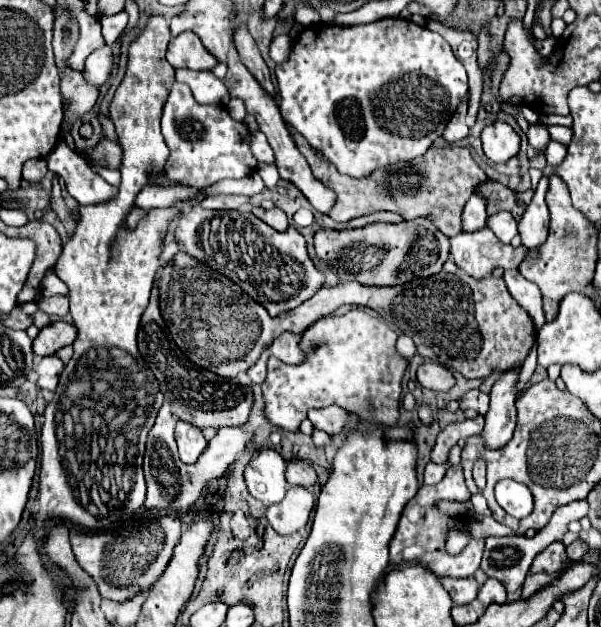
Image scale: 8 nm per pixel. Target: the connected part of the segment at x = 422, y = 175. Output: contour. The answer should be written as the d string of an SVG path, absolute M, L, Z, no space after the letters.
M286 125L290 135L294 137L296 147L306 157L312 173L316 179L320 179L326 187L334 189L338 195L336 205L332 207L330 217L340 223L348 223L356 217L370 215L374 211L394 211L404 217L404 221L414 221L416 217L428 217L446 237L454 237L462 231L462 209L474 191L476 185L484 183L488 177L478 167L478 163L472 159L468 147L430 147L424 155L416 157L414 161L402 161L398 163L398 171L378 169L368 177L354 179L348 175L340 175L332 163L328 163L316 149L292 129L292 125Z

